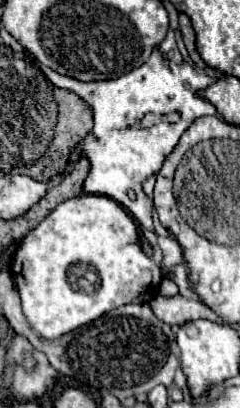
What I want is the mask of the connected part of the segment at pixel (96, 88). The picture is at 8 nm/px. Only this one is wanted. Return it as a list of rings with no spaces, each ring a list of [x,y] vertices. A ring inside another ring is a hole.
[[[171,31],[167,41],[161,43],[161,47],[157,47],[141,67],[115,79],[85,83],[67,75],[59,75],[57,71],[41,63],[39,69],[55,87],[67,87],[69,91],[85,99],[93,109],[95,139],[87,139],[87,143],[79,147],[79,153],[91,161],[91,171],[83,183],[85,193],[107,195],[115,199],[141,225],[153,231],[151,201],[145,195],[141,183],[161,169],[167,155],[175,149],[181,135],[195,119],[217,115],[217,109],[211,103],[195,97],[197,89],[211,85],[215,79],[197,73],[183,61]],[[129,187],[137,193],[137,201],[131,201],[127,197]]]

